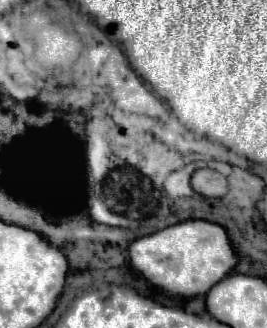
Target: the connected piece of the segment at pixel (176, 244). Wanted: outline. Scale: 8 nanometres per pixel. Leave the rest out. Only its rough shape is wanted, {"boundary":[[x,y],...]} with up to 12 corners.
{"boundary":[[184,221],[128,247],[168,297],[208,293],[236,265],[226,231]]}

